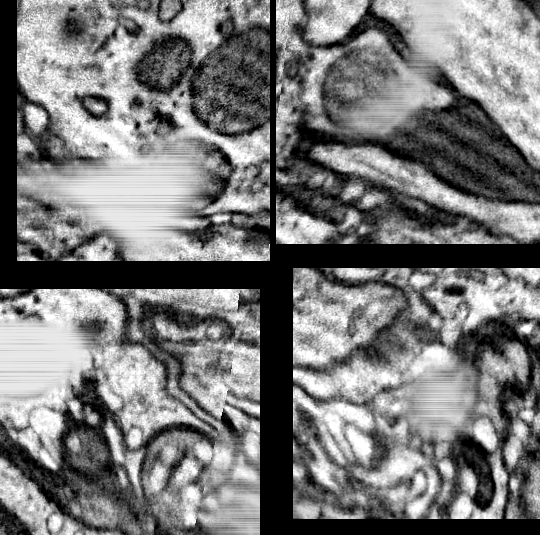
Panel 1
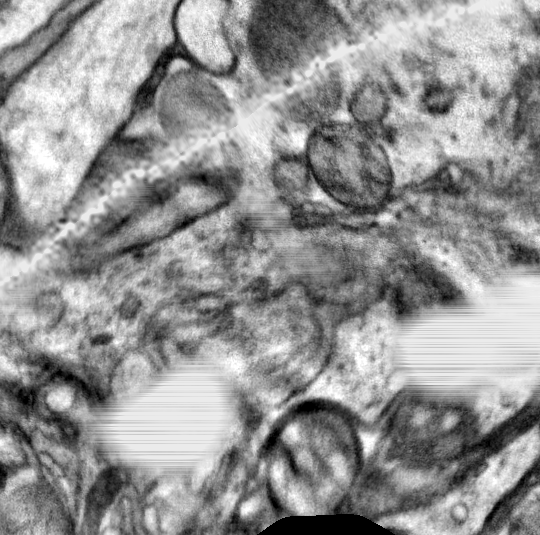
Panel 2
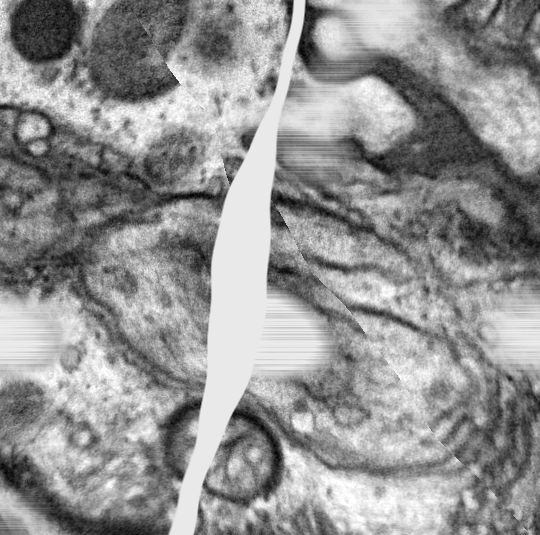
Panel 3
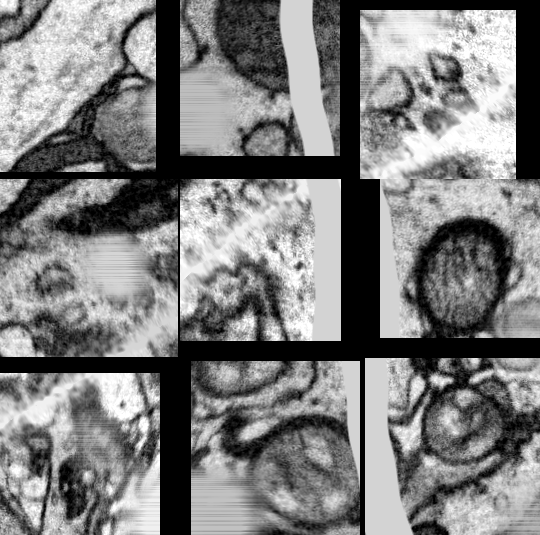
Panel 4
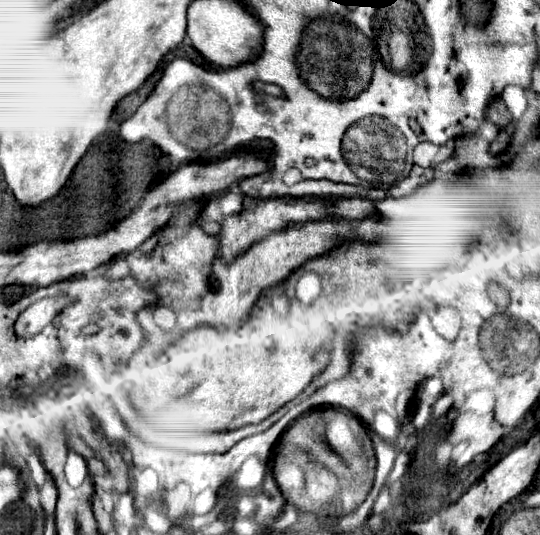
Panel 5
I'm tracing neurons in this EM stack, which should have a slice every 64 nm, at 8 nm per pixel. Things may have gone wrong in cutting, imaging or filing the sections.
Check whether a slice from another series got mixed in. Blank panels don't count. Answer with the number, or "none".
none

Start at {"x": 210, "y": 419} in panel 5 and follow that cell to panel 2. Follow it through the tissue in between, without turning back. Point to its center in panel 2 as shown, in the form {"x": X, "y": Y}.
{"x": 245, "y": 346}

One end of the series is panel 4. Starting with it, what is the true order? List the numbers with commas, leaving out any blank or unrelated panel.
4, 2, 1, 5, 3

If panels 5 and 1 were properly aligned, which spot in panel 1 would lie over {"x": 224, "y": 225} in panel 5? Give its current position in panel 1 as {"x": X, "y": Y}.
{"x": 347, "y": 198}

